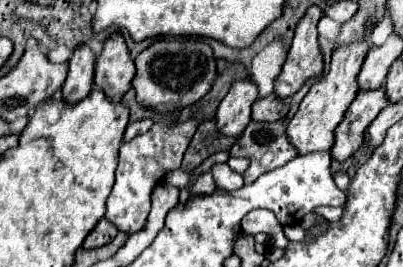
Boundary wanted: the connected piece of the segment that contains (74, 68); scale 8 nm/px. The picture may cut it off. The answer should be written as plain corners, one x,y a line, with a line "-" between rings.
86,44
74,48
74,54
68,60
68,76
62,84
62,98
66,102
74,104
88,96
88,92
92,90
94,62
96,62
96,54

